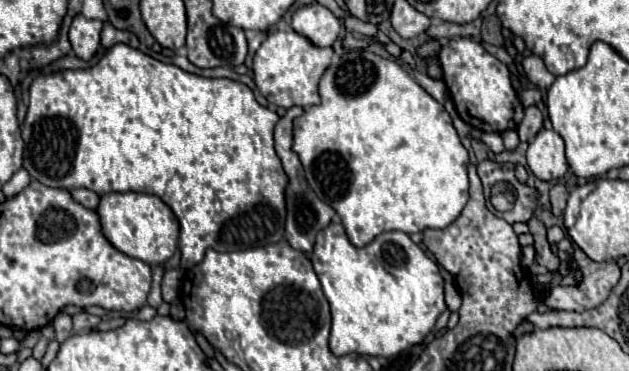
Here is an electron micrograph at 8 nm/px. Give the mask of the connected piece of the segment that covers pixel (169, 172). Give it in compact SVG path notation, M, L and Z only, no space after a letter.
M116 44L112 50L108 50L102 60L86 70L62 70L56 74L42 74L36 78L30 86L30 104L28 114L22 126L22 140L24 140L24 158L22 166L28 170L28 174L50 188L88 188L96 194L108 194L108 192L146 192L158 196L164 204L168 204L178 222L180 222L180 252L182 252L182 270L192 268L204 258L206 248L214 248L220 252L232 252L232 250L248 250L256 246L276 244L284 238L284 218L286 218L286 202L284 202L284 190L288 186L288 176L284 174L282 162L274 152L274 126L278 122L278 114L260 106L252 94L252 90L240 82L226 80L226 78L202 78L196 74L188 74L182 68L174 64L164 64L160 60L154 60L152 56L134 50L126 44Z

